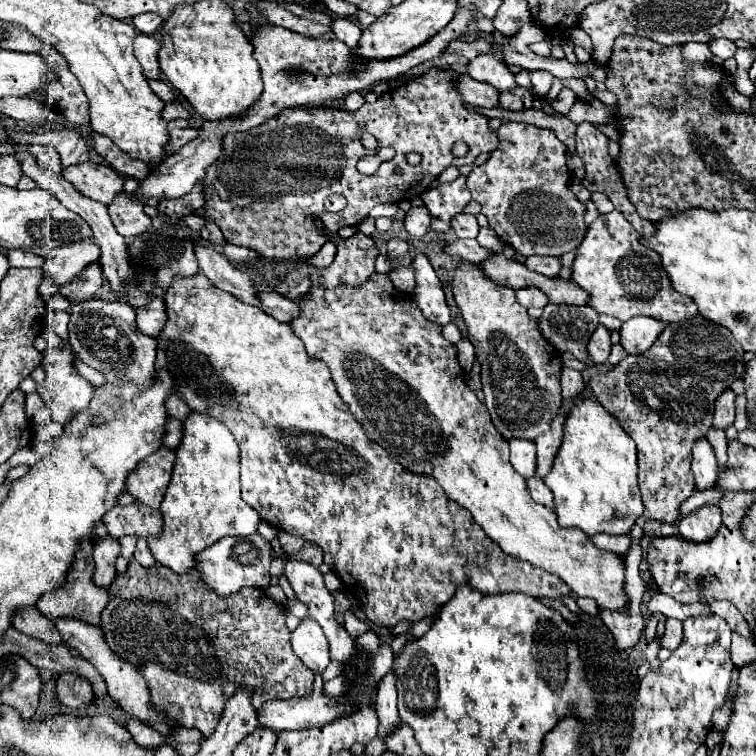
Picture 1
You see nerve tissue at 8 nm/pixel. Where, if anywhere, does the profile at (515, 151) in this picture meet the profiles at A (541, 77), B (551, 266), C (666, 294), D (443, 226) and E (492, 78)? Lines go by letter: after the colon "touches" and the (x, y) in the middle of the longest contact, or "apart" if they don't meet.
A: apart
B: touches (543, 255)
C: touches (583, 238)
D: touches (468, 188)
E: apart

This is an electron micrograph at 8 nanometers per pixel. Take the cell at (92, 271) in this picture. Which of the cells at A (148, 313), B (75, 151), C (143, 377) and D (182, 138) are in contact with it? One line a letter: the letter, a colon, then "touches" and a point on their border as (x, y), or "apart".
A: apart
B: apart
C: touches (85, 299)
D: apart

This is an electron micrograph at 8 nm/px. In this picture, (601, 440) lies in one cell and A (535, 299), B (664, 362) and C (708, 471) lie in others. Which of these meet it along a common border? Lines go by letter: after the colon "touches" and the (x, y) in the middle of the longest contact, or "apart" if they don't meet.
A: apart
B: touches (634, 443)
C: apart

